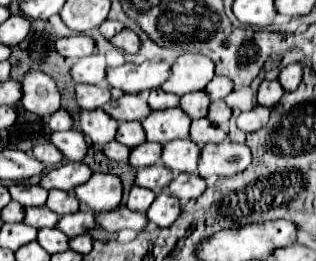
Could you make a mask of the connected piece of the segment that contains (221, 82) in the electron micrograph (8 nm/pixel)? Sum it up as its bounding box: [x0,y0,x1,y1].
[204,76,234,100]

